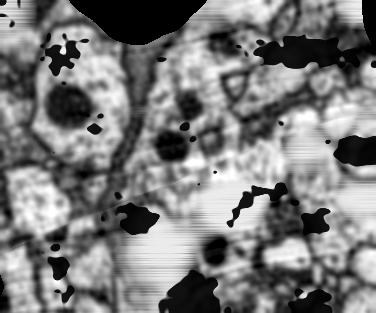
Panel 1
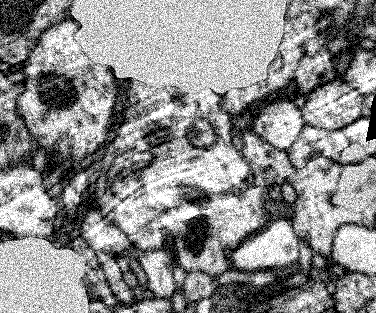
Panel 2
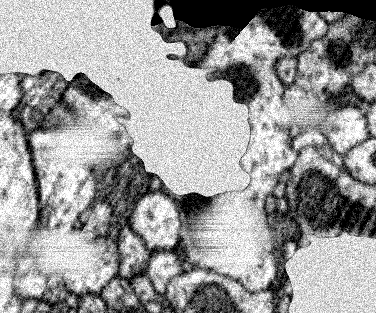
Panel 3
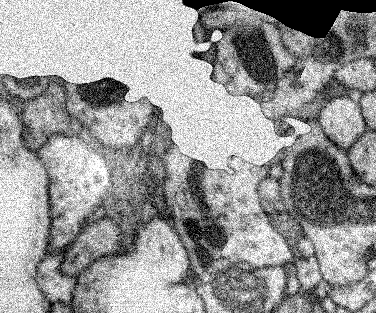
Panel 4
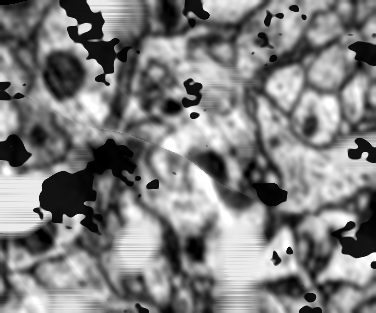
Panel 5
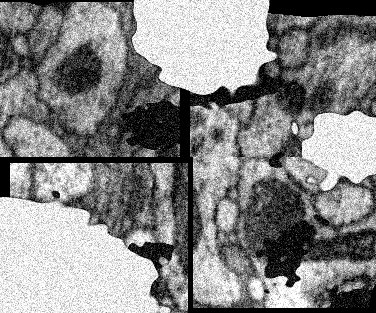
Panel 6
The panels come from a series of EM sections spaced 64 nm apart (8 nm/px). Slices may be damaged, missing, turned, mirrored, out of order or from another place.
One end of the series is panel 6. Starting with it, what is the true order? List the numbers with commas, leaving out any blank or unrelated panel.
6, 4, 3, 1, 2, 5

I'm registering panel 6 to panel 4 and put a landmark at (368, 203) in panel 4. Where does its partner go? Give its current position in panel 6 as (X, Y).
(325, 241)

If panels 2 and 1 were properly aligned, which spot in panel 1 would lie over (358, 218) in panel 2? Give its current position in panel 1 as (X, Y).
(372, 236)

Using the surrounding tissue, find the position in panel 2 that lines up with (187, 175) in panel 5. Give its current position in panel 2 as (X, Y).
(137, 185)

